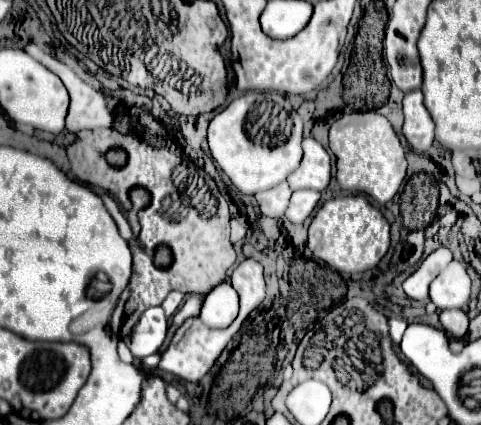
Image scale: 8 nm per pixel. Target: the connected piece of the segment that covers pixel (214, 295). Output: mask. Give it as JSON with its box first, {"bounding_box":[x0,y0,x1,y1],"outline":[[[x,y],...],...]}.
{"bounding_box":[200,281,238,329],"outline":[[[228,281],[216,285],[204,299],[200,319],[212,329],[226,329],[238,317],[238,293]]]}

